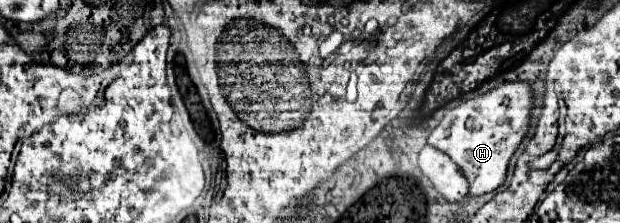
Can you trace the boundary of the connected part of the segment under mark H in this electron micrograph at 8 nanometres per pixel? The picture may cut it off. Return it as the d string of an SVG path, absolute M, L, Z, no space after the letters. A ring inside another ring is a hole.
M521 82L501 84L477 98L451 108L429 134L427 144L445 152L469 182L469 198L497 190L505 182L507 164L527 134L531 114L531 90Z

